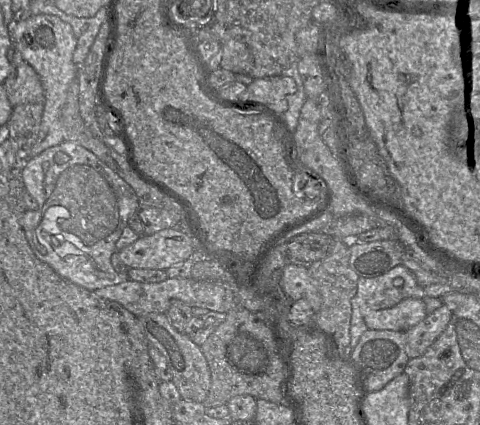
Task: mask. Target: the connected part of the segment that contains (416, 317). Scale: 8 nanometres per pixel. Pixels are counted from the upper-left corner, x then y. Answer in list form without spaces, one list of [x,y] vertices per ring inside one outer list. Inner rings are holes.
[[[406,298],[390,308],[365,309],[363,319],[371,330],[407,331],[425,317],[423,299]]]

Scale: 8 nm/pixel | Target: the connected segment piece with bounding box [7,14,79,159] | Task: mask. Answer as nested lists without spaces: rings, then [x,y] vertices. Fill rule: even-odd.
[[[47,14],[30,15],[29,18],[18,23],[12,19],[7,28],[12,46],[20,52],[23,60],[38,74],[44,89],[44,108],[38,138],[27,157],[31,159],[46,149],[65,141],[61,113],[70,85],[77,78],[79,70],[79,66],[73,62],[77,39],[69,24],[56,16]]]

